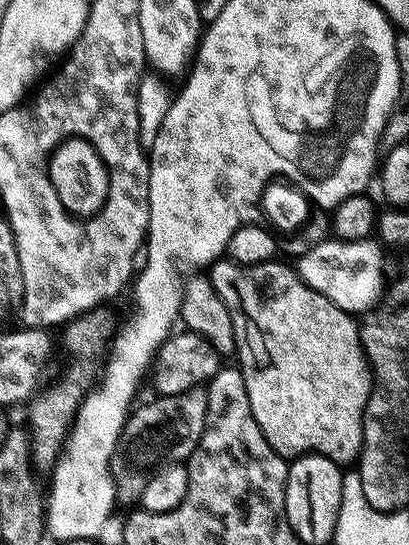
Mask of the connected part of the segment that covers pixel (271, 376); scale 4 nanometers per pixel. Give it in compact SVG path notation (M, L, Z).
M218 260L208 267L207 277L210 284L215 288L219 300L223 300L223 304L227 304L227 312L231 312L231 324L235 328L235 340L237 341L235 361L238 363L236 362L236 365L247 384L247 400L251 400L251 412L255 416L255 424L259 424L263 436L267 436L267 444L271 444L271 448L275 448L275 452L286 460L300 458L302 454L316 452L327 456L331 461L338 464L352 463L361 453L365 405L370 392L373 390L373 371L369 369L365 350L361 347L358 319L354 315L348 314L343 308L331 304L331 300L327 300L327 296L312 290L301 278L297 277L292 265L284 266L281 260L264 262L254 266L244 266L232 260Z

